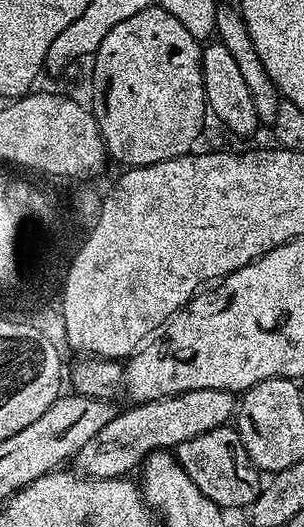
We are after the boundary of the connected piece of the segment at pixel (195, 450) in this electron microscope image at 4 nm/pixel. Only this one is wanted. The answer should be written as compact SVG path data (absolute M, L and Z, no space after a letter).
M235 427L206 430L206 434L198 434L198 438L182 442L174 450L174 455L182 470L190 474L194 486L198 486L198 490L202 490L202 494L206 494L206 498L210 498L210 502L214 502L221 510L247 509L260 496L262 473L252 465L252 459L246 454L240 433Z

